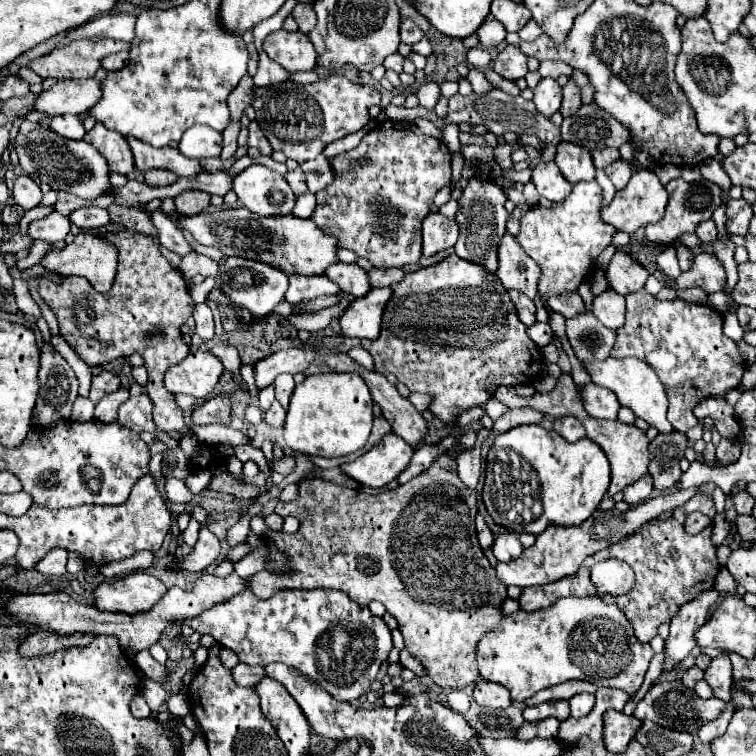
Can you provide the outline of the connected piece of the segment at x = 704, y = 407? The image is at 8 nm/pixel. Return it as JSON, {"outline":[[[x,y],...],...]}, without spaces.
{"outline":[[[706,397],[698,407],[694,407],[696,417],[712,417],[718,433],[724,439],[738,439],[742,433],[742,427],[736,419],[734,407],[726,403],[724,397]]]}

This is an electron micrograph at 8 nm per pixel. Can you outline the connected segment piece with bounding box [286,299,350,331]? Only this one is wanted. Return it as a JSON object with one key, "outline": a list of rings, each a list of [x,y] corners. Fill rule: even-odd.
{"outline":[[[344,299],[342,303],[330,307],[328,311],[318,311],[318,313],[304,313],[304,315],[290,315],[286,321],[294,325],[296,329],[306,329],[306,331],[320,331],[330,325],[332,319],[338,319],[342,315],[342,309],[346,309],[350,299]]]}

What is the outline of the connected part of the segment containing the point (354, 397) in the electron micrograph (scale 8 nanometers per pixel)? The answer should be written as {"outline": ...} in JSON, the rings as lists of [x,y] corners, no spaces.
{"outline":[[[318,373],[308,375],[290,399],[284,425],[284,439],[292,451],[320,457],[342,457],[362,449],[372,429],[372,395],[358,373]]]}

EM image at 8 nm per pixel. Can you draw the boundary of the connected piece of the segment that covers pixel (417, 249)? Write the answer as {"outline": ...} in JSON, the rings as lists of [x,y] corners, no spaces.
{"outline":[[[384,121],[368,131],[360,145],[352,151],[330,159],[334,179],[328,187],[316,193],[318,207],[310,217],[318,229],[338,239],[340,247],[368,259],[378,269],[404,267],[418,263],[422,257],[422,219],[430,213],[434,195],[450,183],[452,153],[444,141],[424,135],[412,121]]]}

